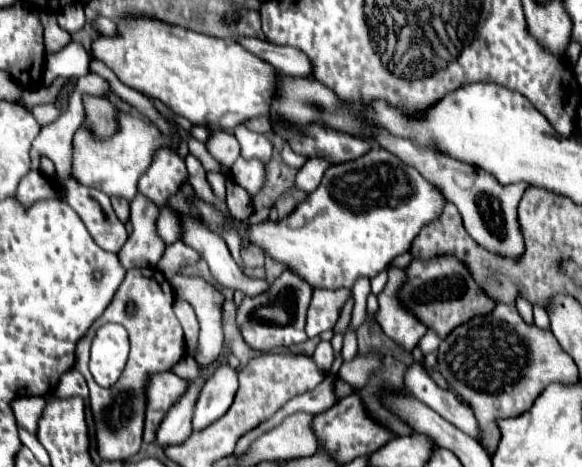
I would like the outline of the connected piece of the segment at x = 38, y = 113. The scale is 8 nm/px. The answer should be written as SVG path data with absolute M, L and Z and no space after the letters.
M57 97L57 99L53 101L53 105L33 107L33 117L37 119L37 123L39 123L41 127L45 127L45 125L49 125L49 123L53 123L53 121L59 119L59 115L63 113L61 109L63 109L63 105L59 105L59 97Z

